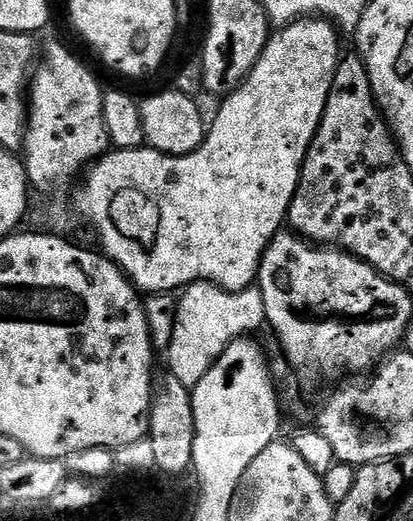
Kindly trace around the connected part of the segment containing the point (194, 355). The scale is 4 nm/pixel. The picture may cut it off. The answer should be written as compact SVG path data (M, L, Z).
M196 281L182 290L178 298L177 323L173 327L173 343L165 350L170 376L181 379L189 387L201 383L229 343L250 334L250 329L264 328L265 299L257 287L230 293L211 281Z

